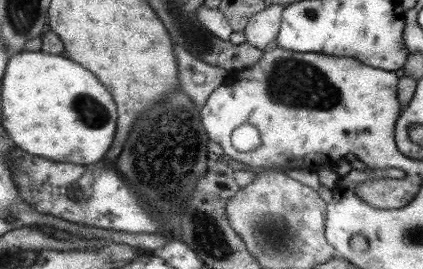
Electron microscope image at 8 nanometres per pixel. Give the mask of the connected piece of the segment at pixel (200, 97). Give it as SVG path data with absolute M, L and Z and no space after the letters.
M174 44L176 44L174 51L179 63L180 87L195 100L196 106L202 108L210 94L224 84L230 72L220 66L202 62L194 58L182 45Z

